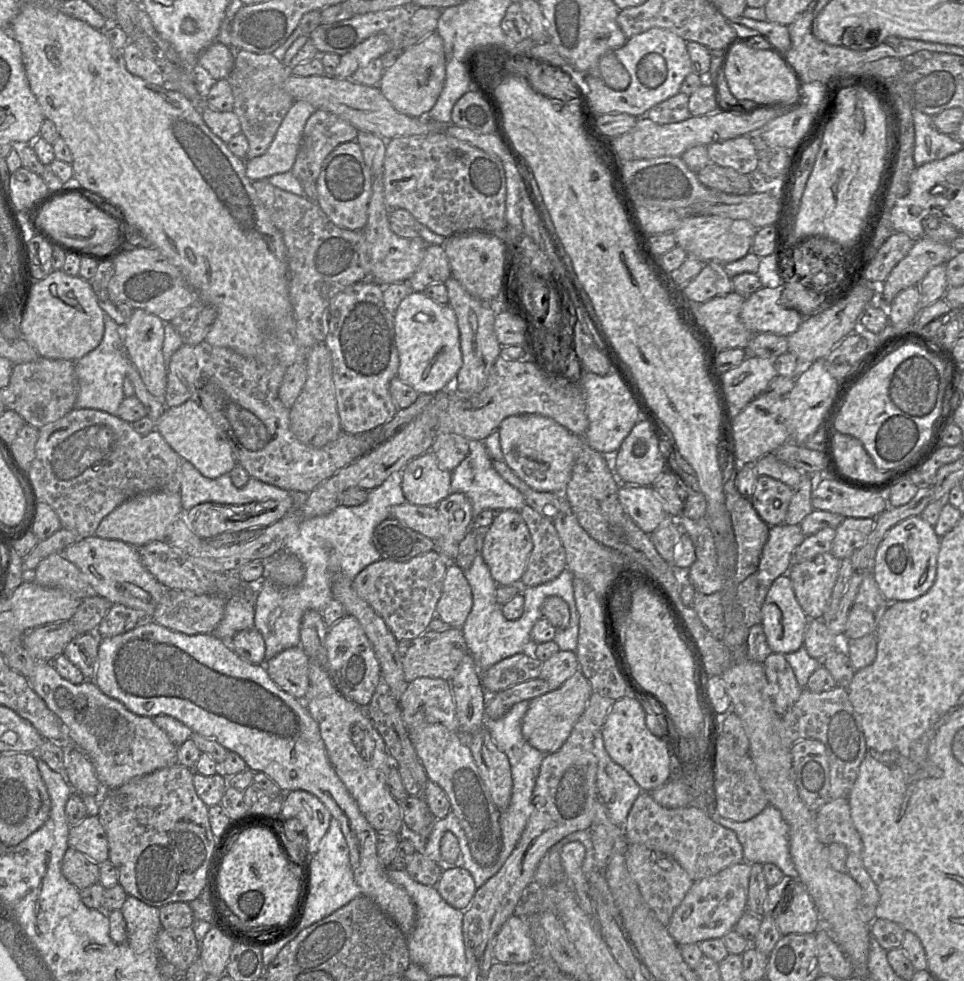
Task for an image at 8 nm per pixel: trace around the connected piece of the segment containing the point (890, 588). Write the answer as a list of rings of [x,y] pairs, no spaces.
[[[912,516],[892,527],[880,543],[873,576],[884,598],[890,602],[916,599],[924,595],[936,578],[941,538],[920,516]]]

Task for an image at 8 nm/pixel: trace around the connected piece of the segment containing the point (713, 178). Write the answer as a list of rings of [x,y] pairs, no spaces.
[[[710,163],[696,173],[706,187],[725,193],[743,195],[751,191],[751,176],[738,173],[732,168]]]

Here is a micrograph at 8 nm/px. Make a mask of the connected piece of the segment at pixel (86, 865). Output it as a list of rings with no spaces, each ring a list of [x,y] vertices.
[[[72,847],[63,856],[61,872],[79,891],[99,882],[99,865]]]

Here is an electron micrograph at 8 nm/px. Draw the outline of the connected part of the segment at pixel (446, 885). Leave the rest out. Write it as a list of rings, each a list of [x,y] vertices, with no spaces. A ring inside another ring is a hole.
[[[463,867],[443,870],[434,887],[450,906],[461,911],[469,907],[477,890],[472,875]]]

